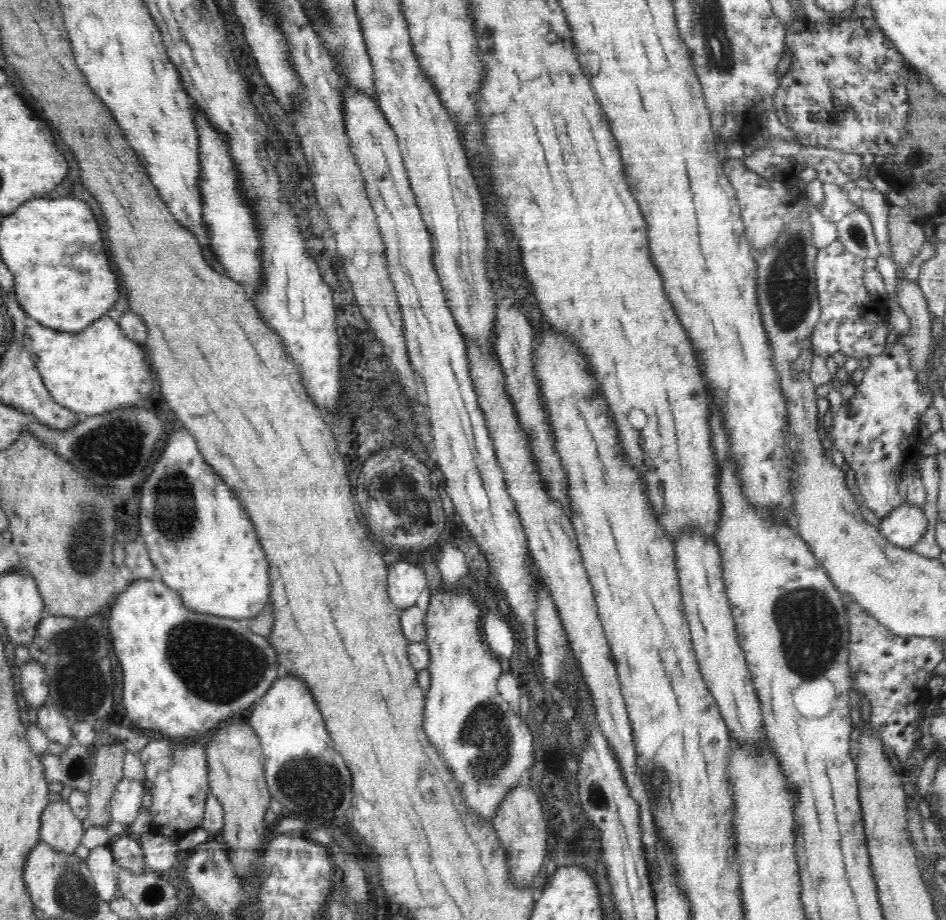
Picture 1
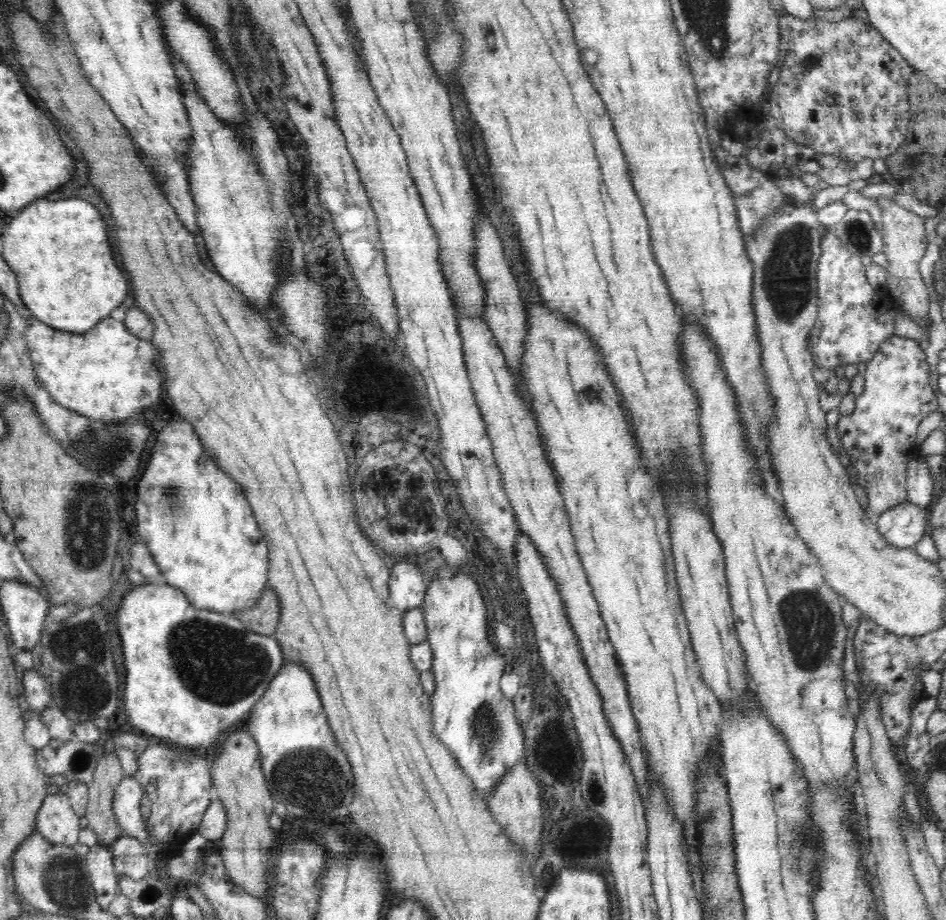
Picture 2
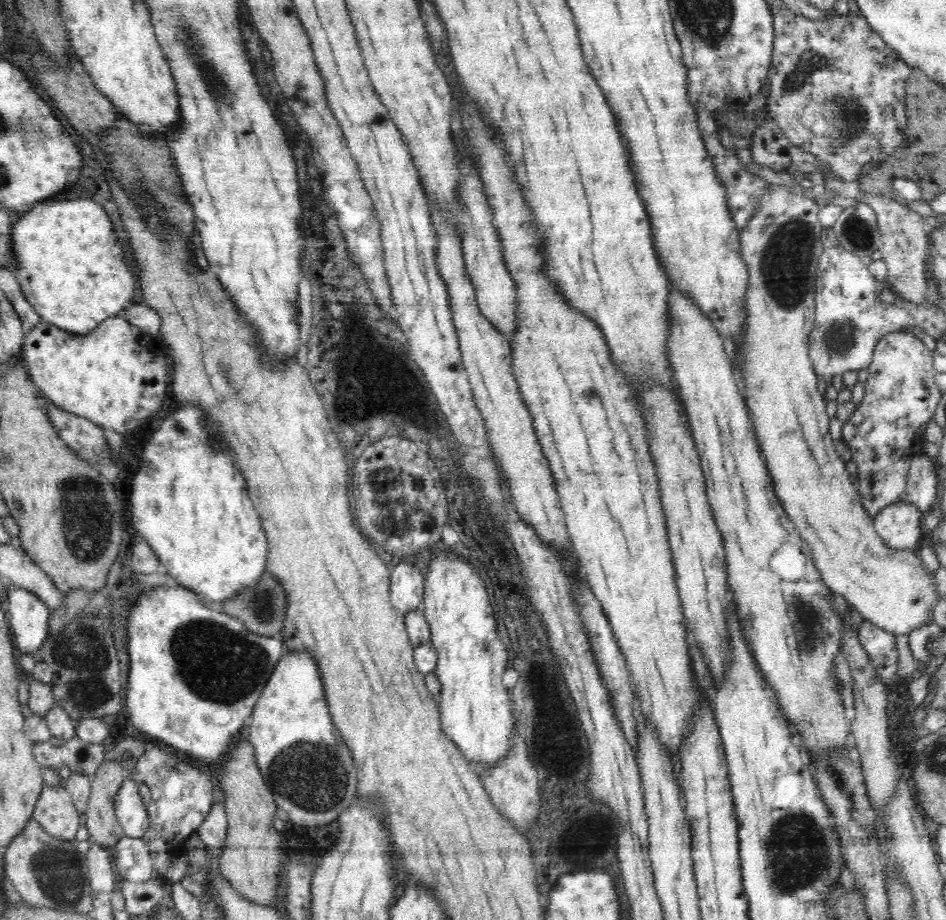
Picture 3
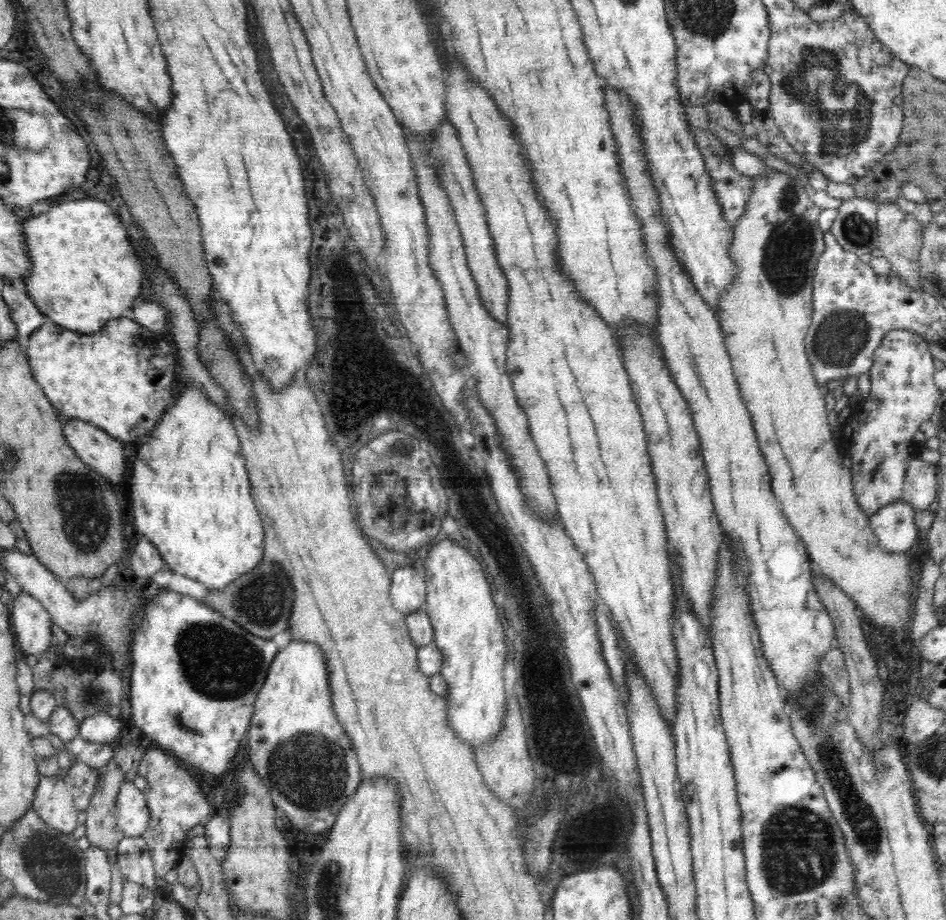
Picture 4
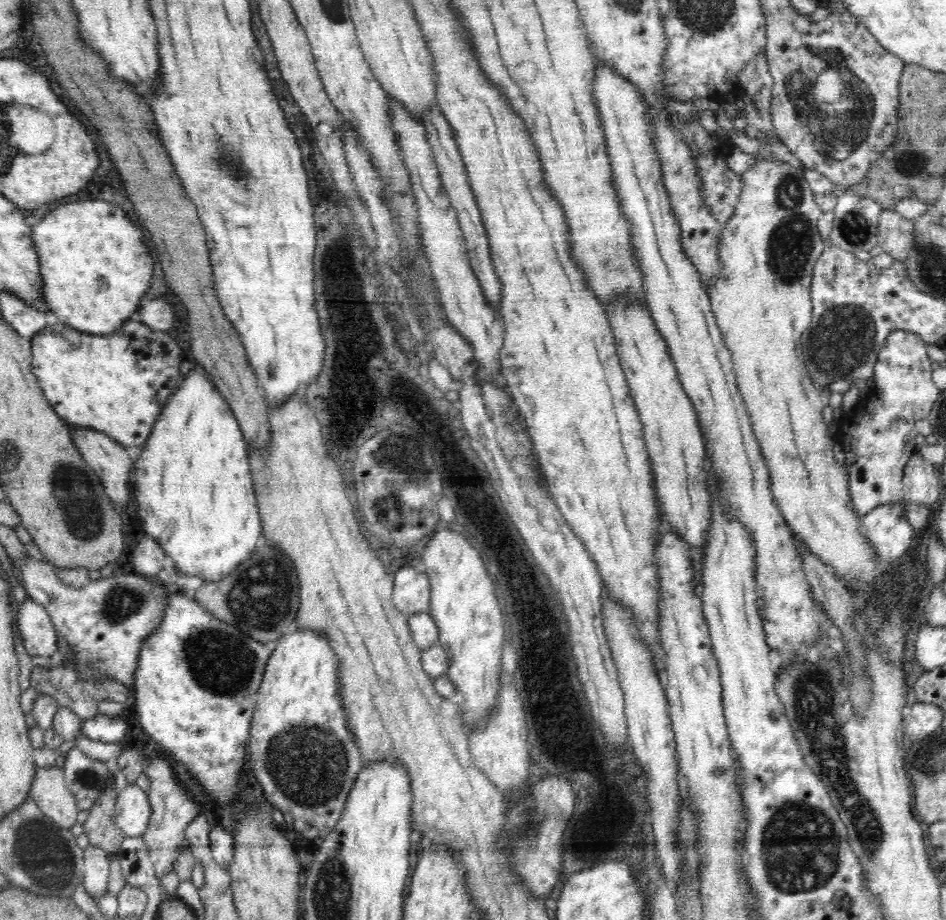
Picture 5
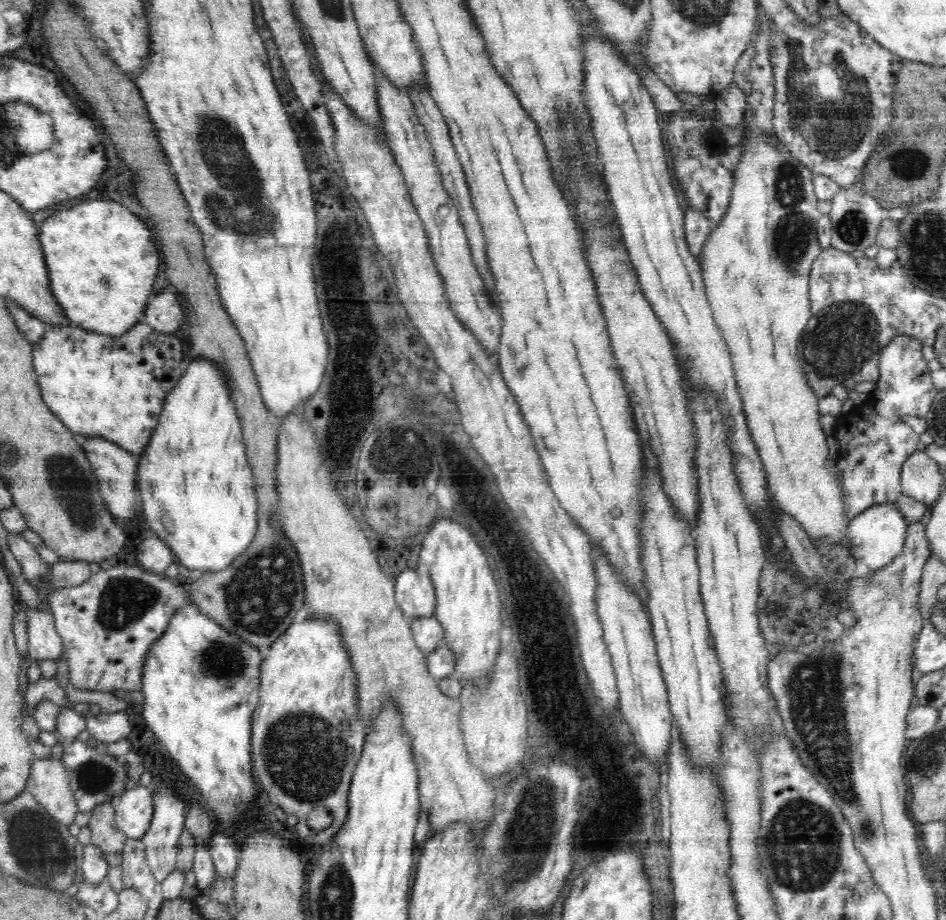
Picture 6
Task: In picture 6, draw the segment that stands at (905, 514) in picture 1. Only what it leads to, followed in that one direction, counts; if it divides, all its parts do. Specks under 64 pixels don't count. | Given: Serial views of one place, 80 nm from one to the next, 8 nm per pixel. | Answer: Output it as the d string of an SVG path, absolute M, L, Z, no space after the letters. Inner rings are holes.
M886 502L864 510L851 520L847 540L853 544L850 555L860 560L871 570L878 570L894 561L904 549L909 524L894 503Z

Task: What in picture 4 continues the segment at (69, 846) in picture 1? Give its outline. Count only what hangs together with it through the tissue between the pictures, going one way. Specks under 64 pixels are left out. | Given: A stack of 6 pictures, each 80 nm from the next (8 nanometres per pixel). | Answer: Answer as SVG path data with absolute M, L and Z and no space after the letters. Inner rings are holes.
M59 775L53 778L41 776L34 792L33 809L50 828L73 834L78 826L75 798Z

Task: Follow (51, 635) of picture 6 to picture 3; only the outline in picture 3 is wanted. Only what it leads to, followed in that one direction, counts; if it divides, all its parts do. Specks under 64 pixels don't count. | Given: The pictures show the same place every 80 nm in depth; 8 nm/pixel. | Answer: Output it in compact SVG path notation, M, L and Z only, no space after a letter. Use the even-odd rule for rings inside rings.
M7 584L9 628L14 632L14 646L19 654L32 654L48 638L51 610L46 603L26 589Z

